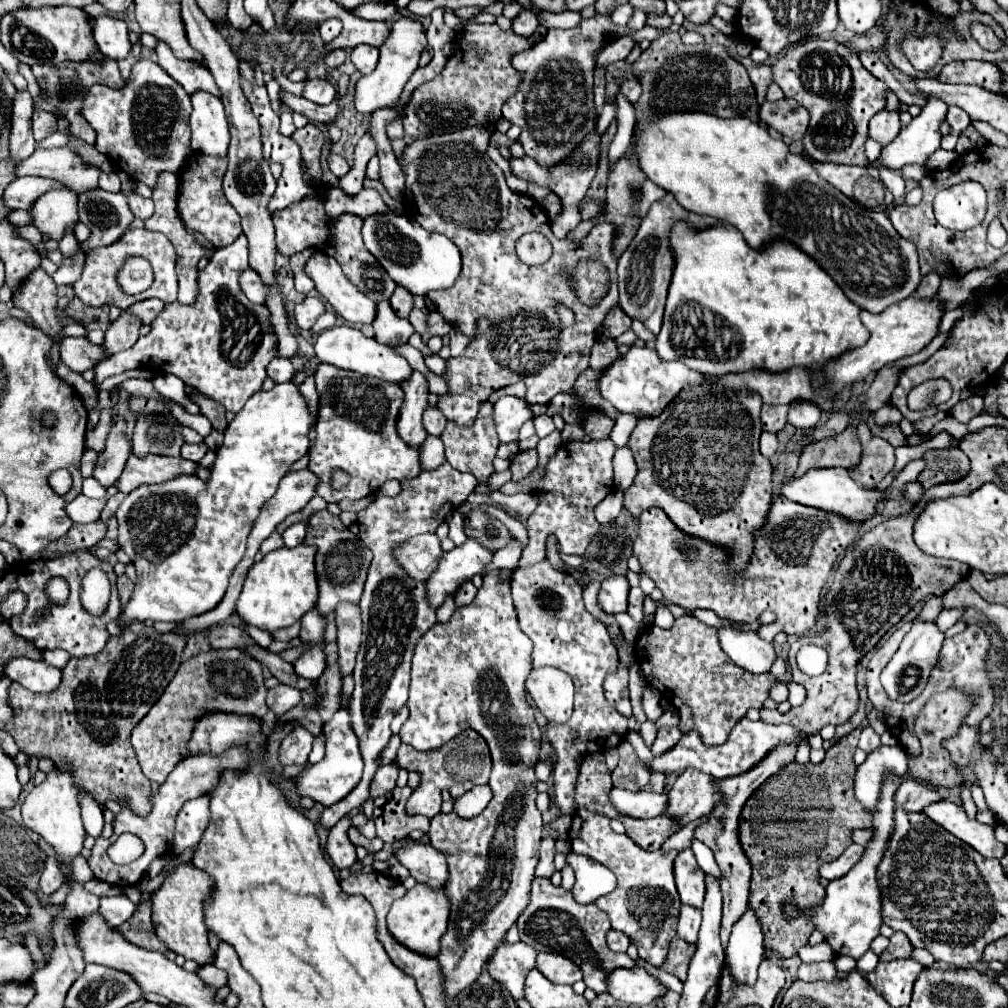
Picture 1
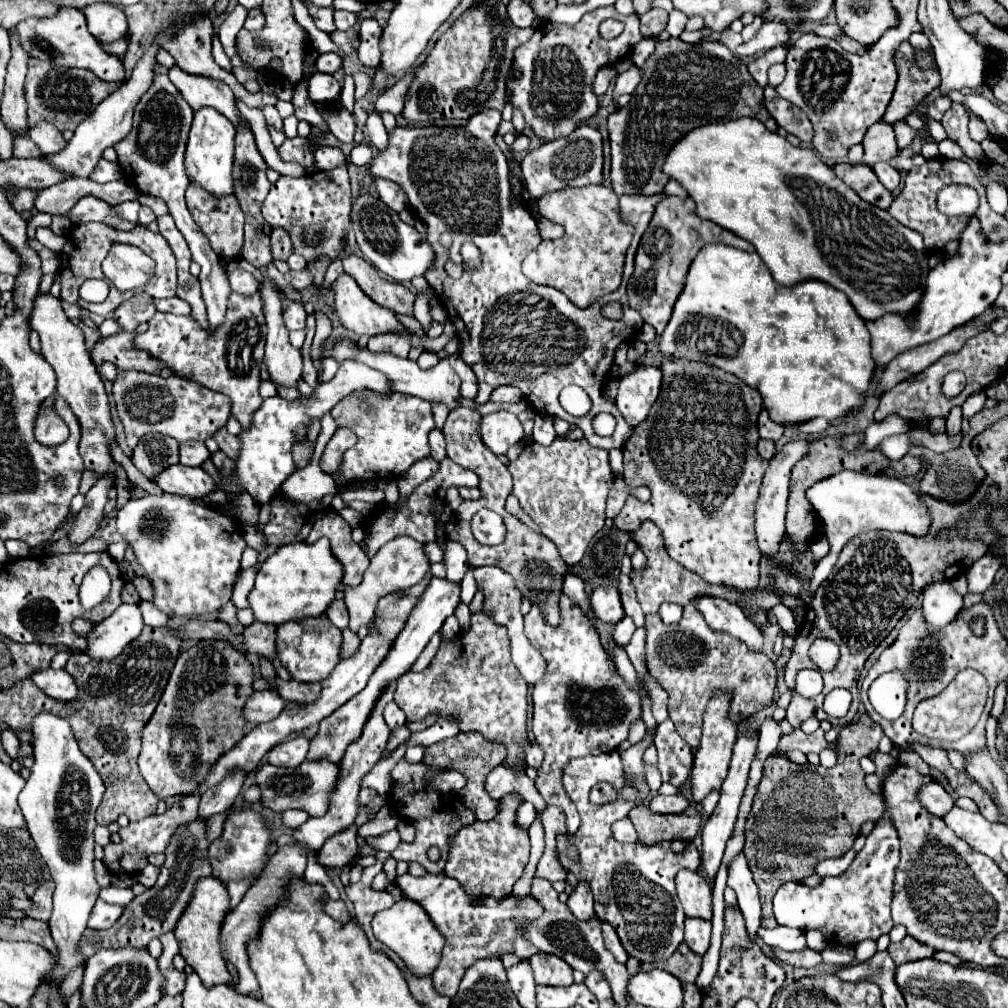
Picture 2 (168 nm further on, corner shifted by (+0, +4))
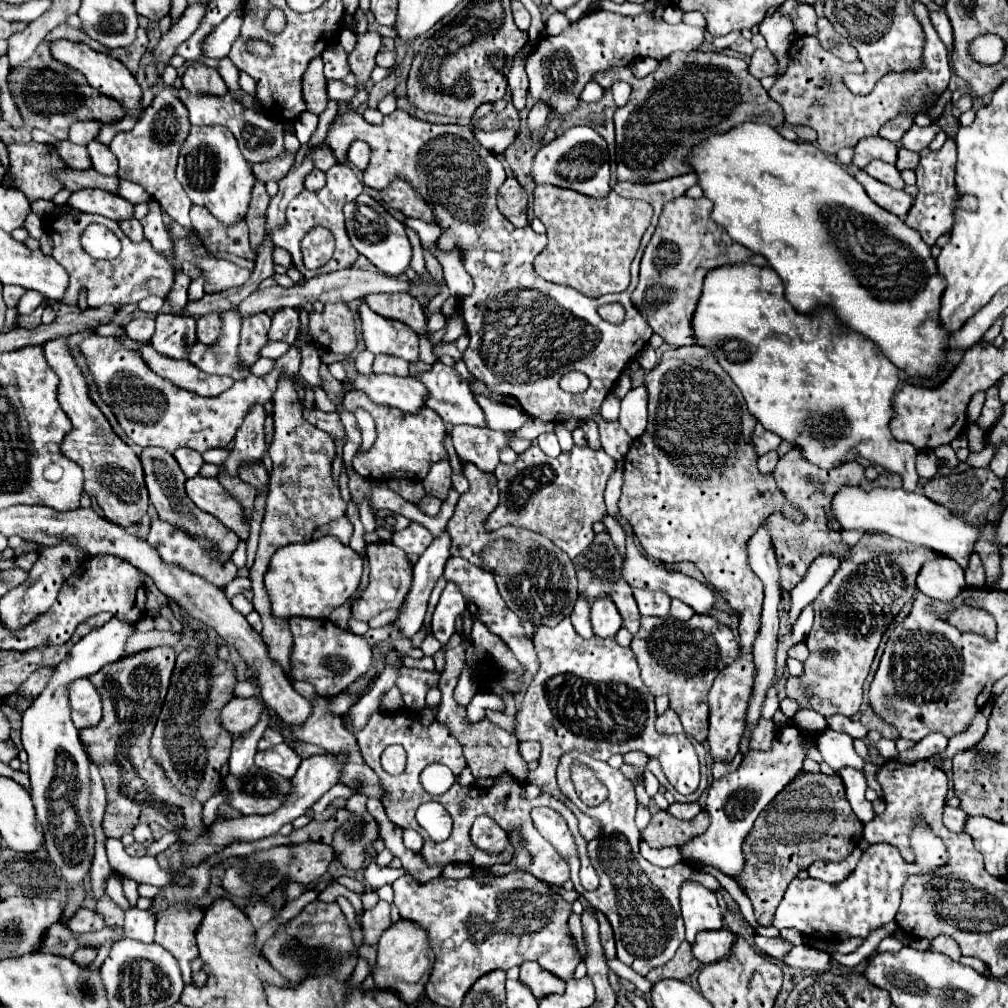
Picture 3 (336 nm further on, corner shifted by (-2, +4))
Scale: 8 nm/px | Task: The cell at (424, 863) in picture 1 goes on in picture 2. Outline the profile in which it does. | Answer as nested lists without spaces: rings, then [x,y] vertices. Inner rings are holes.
[[[404,874],[396,878],[396,886],[400,888],[402,896],[420,904],[440,934],[446,938],[442,948],[442,960],[432,974],[434,990],[442,996],[452,998],[458,990],[458,984],[464,972],[482,958],[502,958],[504,954],[516,954],[518,958],[526,960],[538,954],[540,950],[524,938],[524,924],[542,916],[542,904],[534,896],[516,898],[514,894],[494,900],[494,898],[474,898],[470,896],[458,880],[448,878],[444,874],[426,874],[424,878],[414,878]]]

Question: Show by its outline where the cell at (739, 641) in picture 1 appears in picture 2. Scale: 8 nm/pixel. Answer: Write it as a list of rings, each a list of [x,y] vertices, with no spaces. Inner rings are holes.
[[[698,596],[694,600],[694,606],[700,610],[710,628],[736,636],[746,646],[760,650],[764,640],[760,628],[752,620],[748,620],[736,604],[722,600],[718,596]]]

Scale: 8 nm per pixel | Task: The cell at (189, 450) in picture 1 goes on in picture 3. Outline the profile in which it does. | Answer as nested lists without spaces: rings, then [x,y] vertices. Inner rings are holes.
[[[178,448],[178,450],[174,452],[174,456],[176,456],[182,472],[184,472],[188,478],[190,478],[190,476],[196,476],[196,474],[200,472],[202,464],[204,464],[202,454],[200,454],[200,452],[192,452],[192,448]]]

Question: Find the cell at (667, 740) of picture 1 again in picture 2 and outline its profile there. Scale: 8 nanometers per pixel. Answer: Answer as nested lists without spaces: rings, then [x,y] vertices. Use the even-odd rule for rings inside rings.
[[[670,718],[658,724],[654,746],[658,752],[658,768],[660,768],[662,780],[670,782],[680,790],[690,780],[694,752],[686,744],[686,740],[678,736]]]

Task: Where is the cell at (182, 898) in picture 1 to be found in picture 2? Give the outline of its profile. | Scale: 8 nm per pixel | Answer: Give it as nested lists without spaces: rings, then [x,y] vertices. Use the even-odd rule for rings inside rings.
[[[206,878],[198,882],[198,888],[194,892],[194,900],[190,902],[190,908],[182,914],[182,920],[176,924],[176,936],[180,942],[180,954],[186,962],[218,962],[218,970],[214,968],[202,968],[202,984],[206,988],[214,988],[216,984],[230,984],[232,976],[226,970],[226,962],[220,950],[220,930],[224,924],[226,914],[230,912],[230,898],[226,892],[226,886],[218,878]]]

